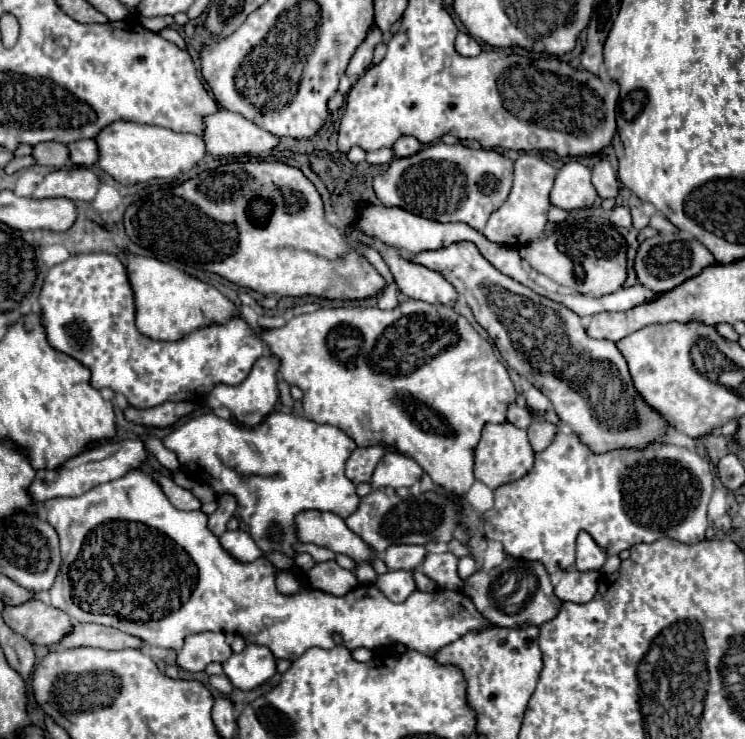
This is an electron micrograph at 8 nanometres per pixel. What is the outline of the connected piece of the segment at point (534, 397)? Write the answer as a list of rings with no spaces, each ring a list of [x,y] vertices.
[[[529,387],[525,391],[525,399],[527,399],[527,409],[529,411],[539,411],[539,413],[545,413],[549,409],[549,399],[543,391],[539,391],[537,387]]]

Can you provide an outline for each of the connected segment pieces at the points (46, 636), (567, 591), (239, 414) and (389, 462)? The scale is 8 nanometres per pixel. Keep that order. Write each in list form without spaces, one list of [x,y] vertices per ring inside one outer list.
[[[39,599],[27,601],[27,605],[19,605],[15,609],[5,607],[3,619],[15,633],[37,645],[59,645],[73,629],[73,621],[67,613],[45,605]]]
[[[567,569],[559,585],[555,587],[555,595],[561,601],[587,603],[597,593],[598,583],[602,577],[602,574],[597,571],[579,573],[577,569]]]
[[[261,357],[255,361],[249,377],[239,383],[239,385],[217,385],[211,393],[209,393],[209,405],[213,409],[217,407],[227,407],[233,417],[241,423],[241,425],[247,425],[247,427],[255,427],[259,425],[259,421],[263,421],[271,409],[275,407],[277,399],[279,399],[279,389],[277,389],[277,379],[275,379],[275,373],[279,369],[279,361],[275,357]]]
[[[389,451],[377,463],[371,477],[371,487],[373,489],[411,487],[415,481],[419,481],[421,473],[423,469],[411,457],[397,451]]]

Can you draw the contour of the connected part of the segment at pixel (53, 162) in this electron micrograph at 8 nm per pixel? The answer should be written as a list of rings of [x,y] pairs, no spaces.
[[[39,143],[33,145],[33,159],[37,165],[47,165],[47,167],[65,167],[69,165],[69,153],[67,147],[61,143]]]

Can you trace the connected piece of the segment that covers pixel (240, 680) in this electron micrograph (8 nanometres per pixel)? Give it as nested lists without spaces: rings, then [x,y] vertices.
[[[247,645],[223,663],[225,675],[241,691],[251,691],[275,675],[275,657],[267,647]]]

